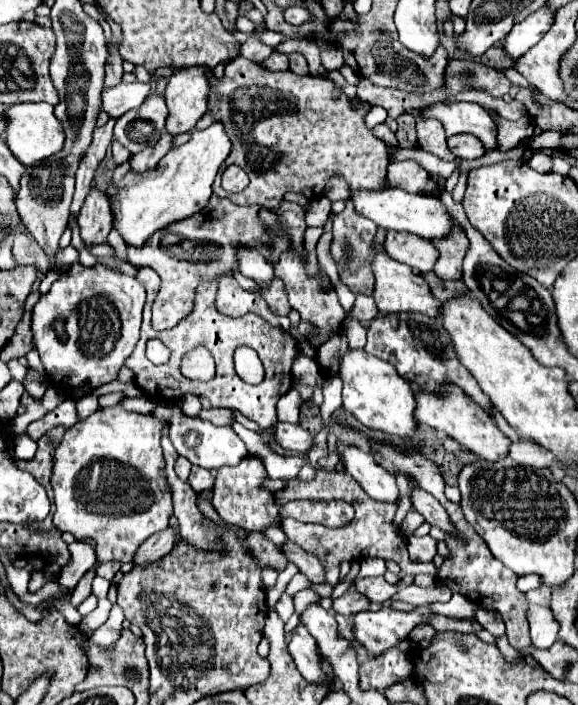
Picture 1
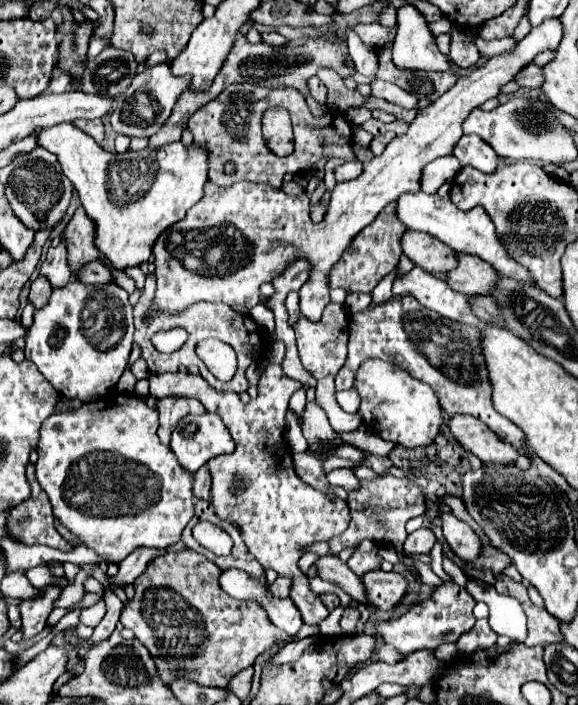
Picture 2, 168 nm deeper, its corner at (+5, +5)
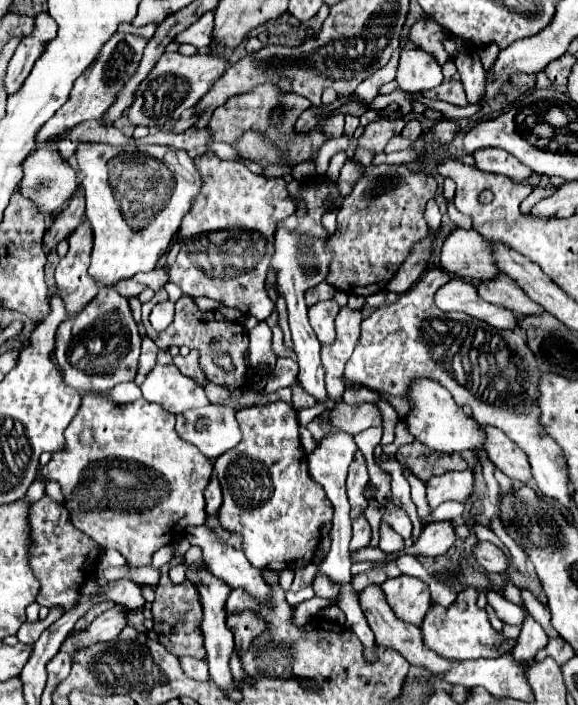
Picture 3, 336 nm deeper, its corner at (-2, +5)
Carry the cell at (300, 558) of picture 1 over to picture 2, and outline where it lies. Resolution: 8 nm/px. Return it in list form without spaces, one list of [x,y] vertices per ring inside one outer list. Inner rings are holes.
[[[332,555],[318,557],[316,563],[314,563],[314,567],[316,567],[316,577],[318,579],[332,581],[338,587],[342,587],[348,595],[352,595],[354,601],[368,603],[366,601],[366,595],[364,595],[364,587],[362,587],[360,577],[356,577],[350,571],[350,567],[346,563],[342,563],[338,557],[332,557]]]

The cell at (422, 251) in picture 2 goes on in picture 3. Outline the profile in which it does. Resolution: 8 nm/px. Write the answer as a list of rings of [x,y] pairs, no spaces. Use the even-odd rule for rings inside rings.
[[[455,229],[441,247],[441,267],[457,277],[495,279],[499,275],[491,243],[475,229]]]

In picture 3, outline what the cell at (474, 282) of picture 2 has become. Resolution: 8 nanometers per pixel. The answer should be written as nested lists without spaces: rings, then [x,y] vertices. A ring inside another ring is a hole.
[[[499,275],[497,279],[493,281],[483,281],[479,287],[479,295],[493,303],[493,305],[499,305],[499,307],[505,307],[505,309],[511,309],[519,315],[539,315],[543,313],[543,307],[535,301],[531,301],[527,297],[527,293],[519,287],[517,281],[513,281],[511,277],[507,275]]]

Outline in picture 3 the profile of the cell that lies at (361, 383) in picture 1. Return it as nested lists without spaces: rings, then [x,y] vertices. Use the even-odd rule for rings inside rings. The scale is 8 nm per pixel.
[[[431,379],[413,381],[409,387],[409,401],[413,405],[413,411],[411,411],[411,417],[407,417],[405,421],[409,423],[409,429],[415,435],[415,439],[425,443],[429,449],[439,453],[453,453],[453,451],[463,453],[463,451],[483,449],[485,445],[483,427],[471,415],[465,415],[463,409],[453,401],[451,393],[439,383]]]

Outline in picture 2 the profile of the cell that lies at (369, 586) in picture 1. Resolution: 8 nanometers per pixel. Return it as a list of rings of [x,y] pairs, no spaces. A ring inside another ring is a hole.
[[[368,571],[362,575],[362,583],[368,601],[378,609],[392,609],[406,593],[406,579],[396,571]]]

